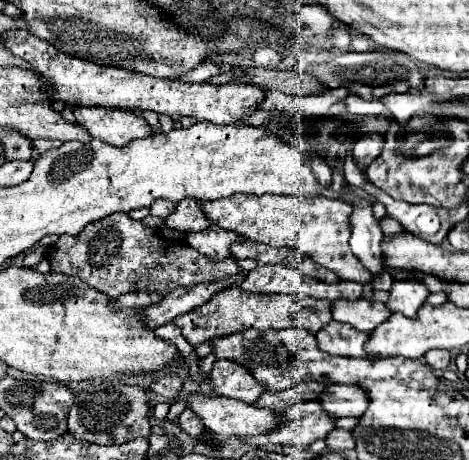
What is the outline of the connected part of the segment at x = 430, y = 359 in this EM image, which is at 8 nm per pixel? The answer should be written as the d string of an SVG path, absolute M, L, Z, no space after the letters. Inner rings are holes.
M428 350L428 354L424 354L424 358L434 370L446 370L450 364L450 352L448 350Z

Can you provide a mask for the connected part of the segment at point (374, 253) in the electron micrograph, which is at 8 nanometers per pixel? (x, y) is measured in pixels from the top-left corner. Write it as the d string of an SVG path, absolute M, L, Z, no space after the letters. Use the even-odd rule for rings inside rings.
M360 200L360 210L352 212L350 218L352 236L350 236L350 248L356 252L356 258L372 272L378 274L382 270L380 254L382 254L382 230L376 224L376 218L372 214L372 204Z

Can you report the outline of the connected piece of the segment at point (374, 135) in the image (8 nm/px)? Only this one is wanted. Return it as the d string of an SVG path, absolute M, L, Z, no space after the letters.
M368 132L362 140L358 140L358 144L356 144L356 148L354 148L354 158L356 158L356 152L360 154L356 160L358 160L358 164L362 164L362 166L366 166L366 164L370 164L378 154L380 154L380 150L382 150L382 144L384 144L384 138L382 138L382 134L378 134L378 132Z

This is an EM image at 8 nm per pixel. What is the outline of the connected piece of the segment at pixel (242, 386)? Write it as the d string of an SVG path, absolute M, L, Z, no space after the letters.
M216 360L214 364L210 384L218 396L252 404L264 392L264 386L244 366L230 360Z

